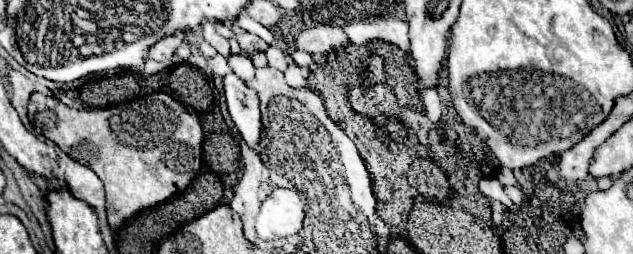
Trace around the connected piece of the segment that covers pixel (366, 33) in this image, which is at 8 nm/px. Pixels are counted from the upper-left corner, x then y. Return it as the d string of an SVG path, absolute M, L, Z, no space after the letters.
M381 17L369 23L359 23L345 27L345 33L351 43L357 45L367 45L371 41L383 41L383 43L393 43L403 51L409 51L409 37L407 37L407 23L397 19L397 17Z

